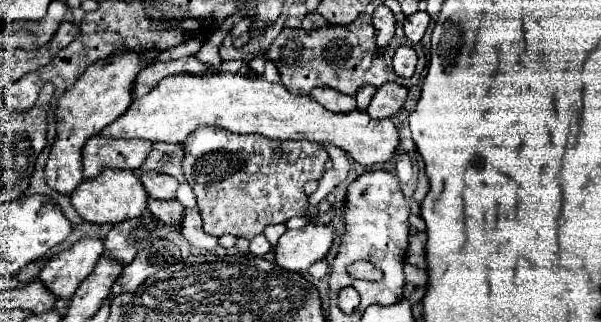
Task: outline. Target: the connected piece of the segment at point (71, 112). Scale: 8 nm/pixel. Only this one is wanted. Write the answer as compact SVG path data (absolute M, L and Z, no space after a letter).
M121 52L117 56L105 58L103 62L95 62L89 66L85 74L71 86L55 106L55 122L57 122L57 136L49 152L49 160L45 166L45 182L59 194L71 194L83 180L83 158L81 150L91 134L99 134L105 126L115 122L133 102L133 78L143 70L147 64L145 60L157 58L159 52L135 54L135 52Z

